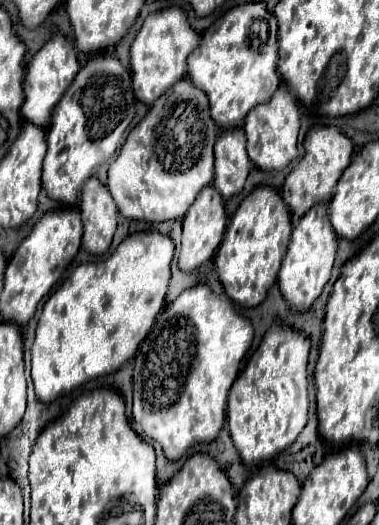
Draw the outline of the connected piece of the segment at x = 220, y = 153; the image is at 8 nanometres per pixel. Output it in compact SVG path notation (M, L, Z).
M228 129L220 133L214 145L214 187L224 199L242 191L252 161L244 149L244 131Z

